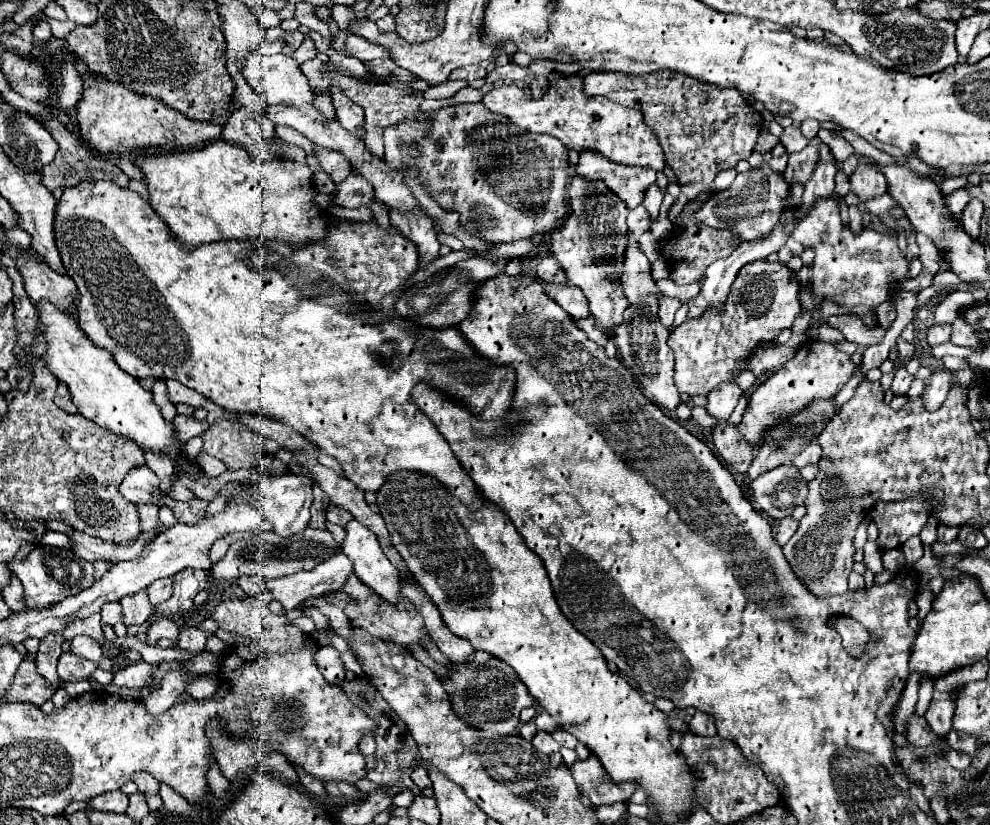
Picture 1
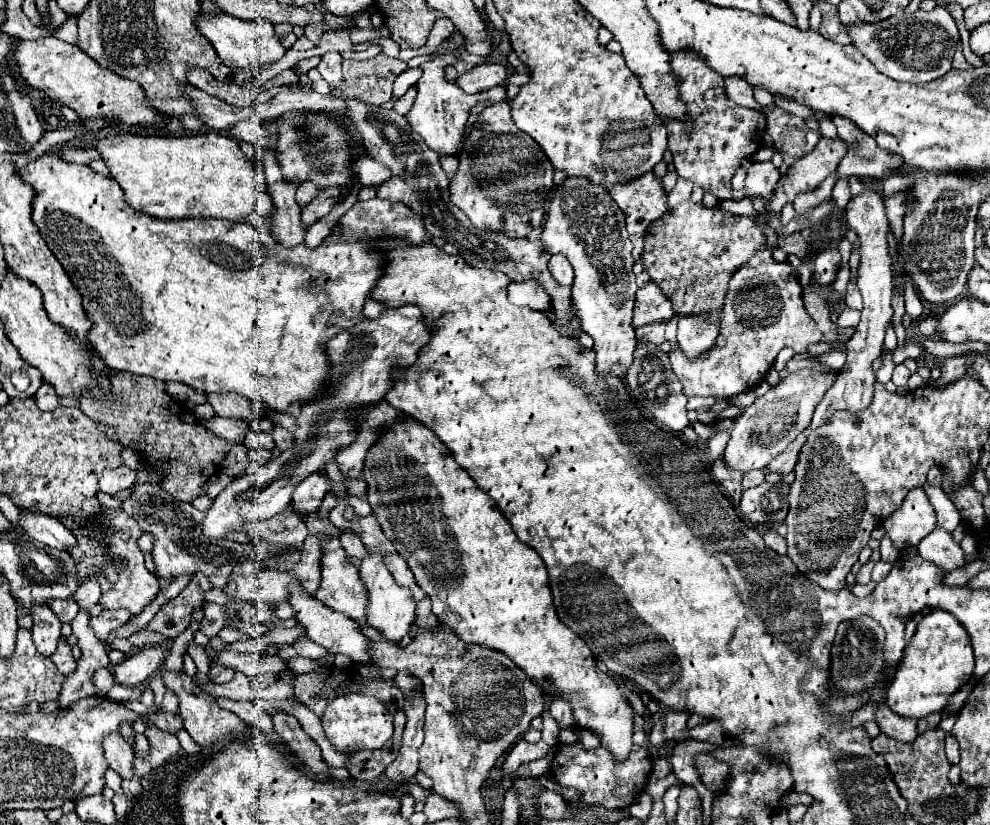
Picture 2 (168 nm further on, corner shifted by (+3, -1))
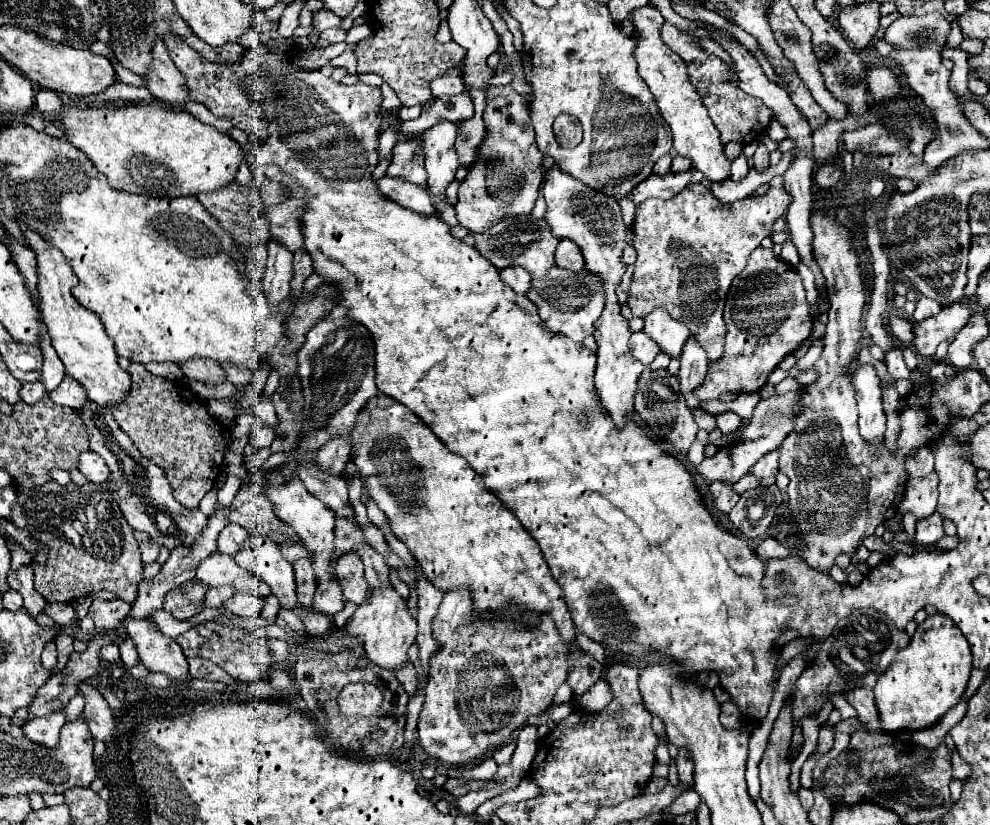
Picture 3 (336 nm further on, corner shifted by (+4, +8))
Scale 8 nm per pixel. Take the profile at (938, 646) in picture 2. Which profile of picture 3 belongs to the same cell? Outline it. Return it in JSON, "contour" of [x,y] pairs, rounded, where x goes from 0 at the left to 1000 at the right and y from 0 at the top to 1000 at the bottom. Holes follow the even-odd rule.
{"contour":[[[952,743],[939,745],[925,762],[917,784],[913,784],[913,789],[905,794],[897,813],[887,821],[887,828],[883,833],[885,857],[893,886],[925,886],[945,876],[952,867],[958,864],[958,859],[962,859],[972,847],[980,811],[982,792],[972,765],[960,748],[954,748]]]}

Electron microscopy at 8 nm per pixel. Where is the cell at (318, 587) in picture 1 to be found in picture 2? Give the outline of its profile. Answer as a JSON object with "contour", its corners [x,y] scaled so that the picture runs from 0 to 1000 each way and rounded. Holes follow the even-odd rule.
{"contour":[[[282,691],[258,693],[252,698],[231,696],[231,705],[237,705],[239,713],[233,720],[229,720],[227,713],[215,713],[207,720],[207,727],[217,732],[233,732],[233,730],[245,730],[245,727],[280,732],[280,730],[286,730],[288,708],[292,708],[292,703],[300,705],[294,693],[282,693]]]}

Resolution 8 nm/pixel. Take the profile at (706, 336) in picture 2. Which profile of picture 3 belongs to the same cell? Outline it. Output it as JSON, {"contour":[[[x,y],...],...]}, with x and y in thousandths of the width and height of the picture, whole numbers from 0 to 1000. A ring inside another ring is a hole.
{"contour":[[[697,408],[687,430],[687,450],[685,450],[687,474],[691,476],[697,498],[703,498],[707,493],[707,486],[699,481],[699,472],[709,464],[713,445],[715,445],[715,433],[711,430],[711,421],[707,421],[707,416],[703,416],[703,411]]]}

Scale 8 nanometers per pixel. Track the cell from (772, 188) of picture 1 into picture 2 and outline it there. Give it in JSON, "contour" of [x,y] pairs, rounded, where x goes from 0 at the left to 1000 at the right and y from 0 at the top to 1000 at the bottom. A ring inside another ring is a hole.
{"contour":[[[775,194],[775,196],[761,196],[755,204],[755,218],[753,225],[759,235],[765,235],[769,240],[777,240],[781,233],[781,225],[785,223],[785,218],[789,216],[787,206]]]}

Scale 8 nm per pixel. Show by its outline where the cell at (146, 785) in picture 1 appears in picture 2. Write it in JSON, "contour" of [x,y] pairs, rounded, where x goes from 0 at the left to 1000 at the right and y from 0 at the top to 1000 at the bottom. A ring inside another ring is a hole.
{"contour":[[[112,887],[110,892],[106,892],[106,897],[104,897],[104,909],[106,909],[108,926],[110,926],[122,943],[132,943],[132,941],[134,941],[134,921],[136,921],[136,914],[134,914],[132,904],[124,897],[122,890]]]}

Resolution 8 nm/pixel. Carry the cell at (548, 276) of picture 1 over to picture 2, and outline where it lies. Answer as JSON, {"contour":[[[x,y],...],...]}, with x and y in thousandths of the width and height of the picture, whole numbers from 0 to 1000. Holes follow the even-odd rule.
{"contour":[[[561,308],[555,315],[555,327],[559,332],[559,337],[569,344],[569,347],[577,347],[579,344],[579,322],[575,320],[575,315],[569,308]]]}

